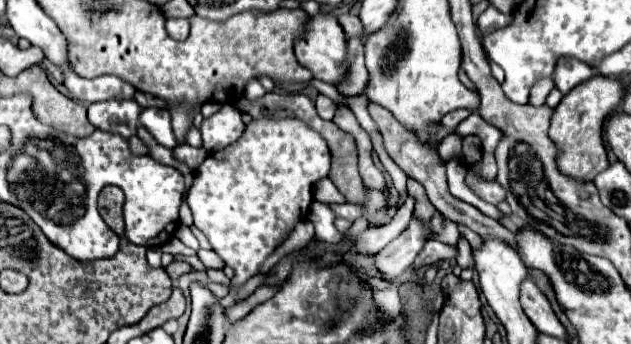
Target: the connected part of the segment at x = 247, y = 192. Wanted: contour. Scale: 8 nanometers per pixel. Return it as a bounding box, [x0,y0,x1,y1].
[188,118,330,286]

